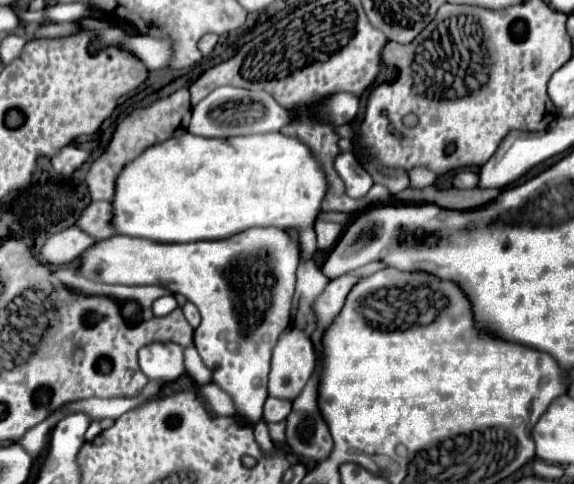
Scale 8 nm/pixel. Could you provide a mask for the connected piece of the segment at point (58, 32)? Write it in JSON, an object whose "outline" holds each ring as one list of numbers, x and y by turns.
{"outline":[[54,23,54,25,42,25,36,37,68,37,78,31,80,31,78,23]]}

